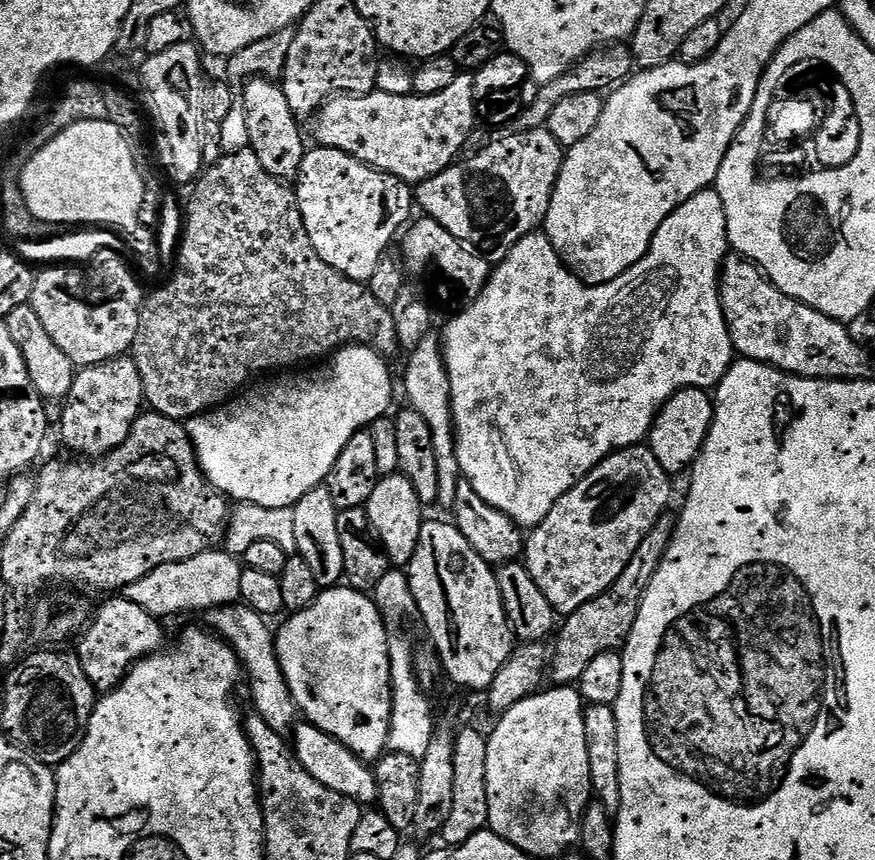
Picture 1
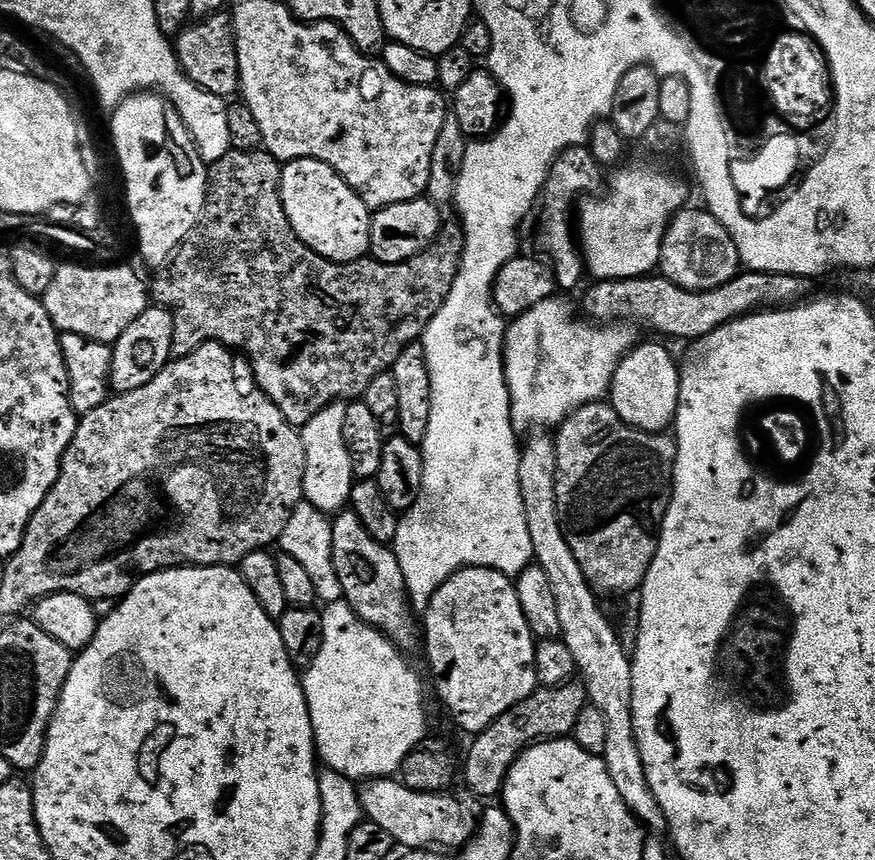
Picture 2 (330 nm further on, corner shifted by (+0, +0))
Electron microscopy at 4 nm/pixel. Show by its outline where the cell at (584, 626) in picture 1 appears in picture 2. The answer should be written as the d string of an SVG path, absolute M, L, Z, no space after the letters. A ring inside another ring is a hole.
M576 682L563 684L561 688L537 687L530 698L518 702L518 706L506 710L506 714L486 726L486 730L471 737L468 757L462 760L462 784L464 780L465 786L476 796L499 797L510 766L524 749L541 740L571 737L574 722L578 722L578 714L582 714L588 703L587 692Z

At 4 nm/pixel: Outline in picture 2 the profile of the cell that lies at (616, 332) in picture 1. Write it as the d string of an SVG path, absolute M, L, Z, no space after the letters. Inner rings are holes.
M564 298L538 302L538 306L526 310L526 314L515 317L504 334L504 373L512 399L512 425L518 434L559 429L564 419L582 406L603 401L611 393L616 367L637 343L631 327L597 326L579 315L576 317L571 306L560 299Z

